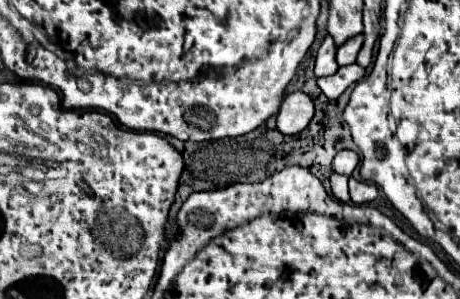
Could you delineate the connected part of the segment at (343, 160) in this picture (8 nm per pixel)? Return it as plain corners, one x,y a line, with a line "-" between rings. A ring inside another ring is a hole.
341,150
335,158
333,158
333,170
337,174
345,174
345,176
351,176
351,172
357,168
359,164
359,156
351,150

